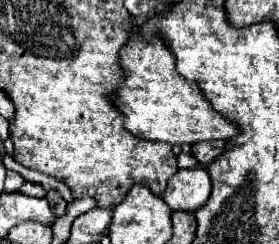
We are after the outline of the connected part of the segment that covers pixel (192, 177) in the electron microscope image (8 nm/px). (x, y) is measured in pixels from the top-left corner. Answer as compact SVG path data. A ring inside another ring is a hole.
M196 166L196 168L178 170L168 180L168 186L162 198L172 210L194 212L196 208L206 204L210 190L212 190L212 184L210 184L208 172L202 166Z

